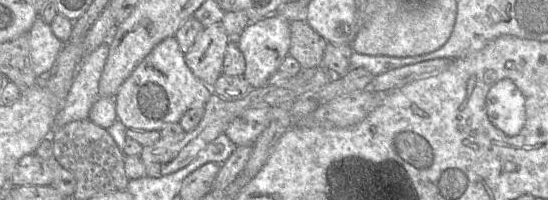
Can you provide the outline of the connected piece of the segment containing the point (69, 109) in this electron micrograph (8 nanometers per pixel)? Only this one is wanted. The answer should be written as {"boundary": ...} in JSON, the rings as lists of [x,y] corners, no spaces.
{"boundary":[[[102,43],[96,50],[83,58],[64,107],[55,117],[54,130],[69,122],[88,118],[93,103],[99,97],[98,85],[108,52],[108,44]]]}

